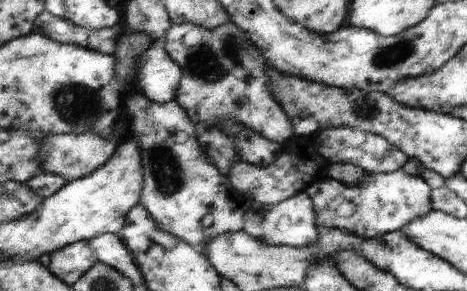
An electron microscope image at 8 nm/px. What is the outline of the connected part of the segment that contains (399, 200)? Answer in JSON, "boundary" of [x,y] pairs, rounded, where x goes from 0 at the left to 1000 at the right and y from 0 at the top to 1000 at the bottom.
{"boundary":[[[854,584],[820,598],[794,595],[771,608],[767,636],[737,636],[690,601],[651,656],[672,694],[681,770],[694,784],[724,784],[767,814],[799,818],[863,787],[891,746],[912,742],[929,715],[923,660],[929,656],[901,601],[876,601]]]}

